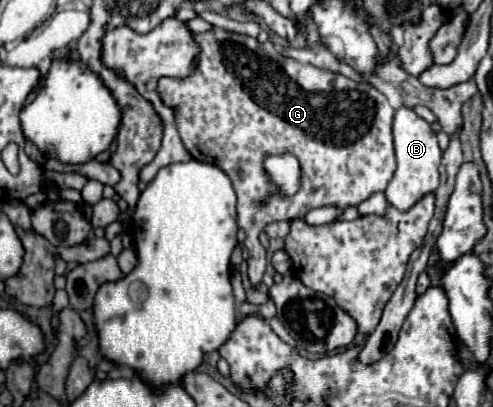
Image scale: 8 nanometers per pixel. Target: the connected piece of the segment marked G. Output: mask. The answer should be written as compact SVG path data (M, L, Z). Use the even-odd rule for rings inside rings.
M218 27L208 33L198 33L196 41L200 41L202 49L196 71L184 81L160 81L160 97L164 97L166 105L176 109L176 123L190 155L194 155L198 161L218 165L232 179L234 191L238 195L238 227L246 231L244 245L250 253L248 279L252 287L258 287L266 269L266 253L258 241L258 235L268 223L282 219L290 221L296 215L304 217L310 209L324 205L360 205L370 195L386 189L396 171L392 145L394 109L390 107L388 99L368 81L358 83L340 73L282 57L270 41L262 45L254 37L228 33ZM284 151L294 153L302 165L302 189L294 197L272 195L274 187L268 185L260 165L264 153ZM260 201L266 201L266 207L258 207Z

